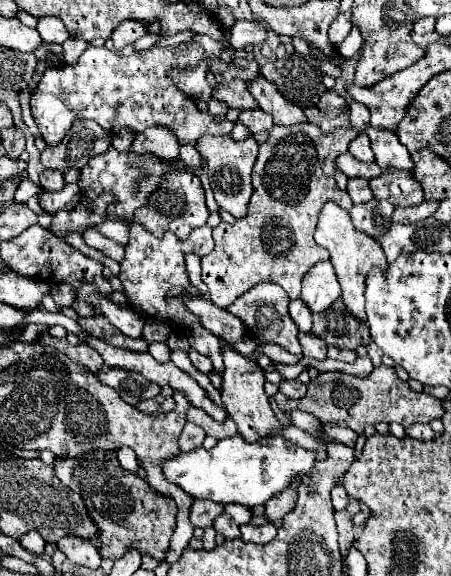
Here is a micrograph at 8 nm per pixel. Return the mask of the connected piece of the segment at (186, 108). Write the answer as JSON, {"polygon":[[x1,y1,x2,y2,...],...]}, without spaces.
{"polygon":[[180,43,176,47,150,47,146,51,124,57,106,47,88,47,78,63,60,65,44,71,40,85,36,87,30,105,32,117,48,145,60,143,70,129,74,119,98,121,108,133,118,133,120,129,144,131,150,125,170,127,180,143,196,143,202,135,230,135,234,123,224,119,216,121,208,111,198,109,198,101,188,93,180,91,174,79,168,75,172,69,196,67,206,59,202,45]]}

